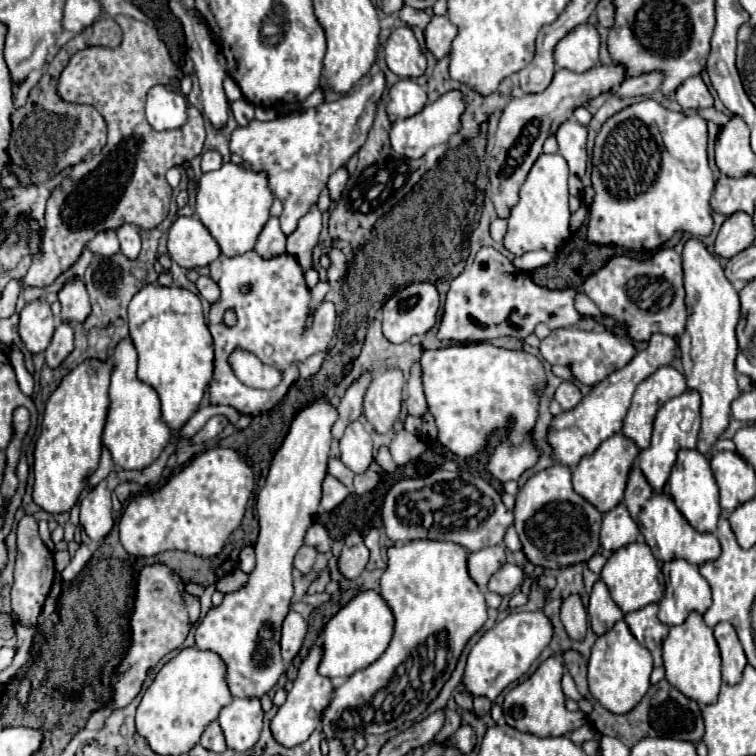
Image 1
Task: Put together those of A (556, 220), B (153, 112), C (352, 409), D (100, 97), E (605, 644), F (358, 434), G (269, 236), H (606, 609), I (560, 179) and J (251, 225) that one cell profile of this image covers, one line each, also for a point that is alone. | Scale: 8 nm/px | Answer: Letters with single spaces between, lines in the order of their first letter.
A I
B
C
D
E
F
G
H
J

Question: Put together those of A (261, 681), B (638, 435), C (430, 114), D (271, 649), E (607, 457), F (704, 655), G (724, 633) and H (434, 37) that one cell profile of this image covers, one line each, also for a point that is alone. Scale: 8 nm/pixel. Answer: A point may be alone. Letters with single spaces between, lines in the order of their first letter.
A D
B
C
E
F
G
H

